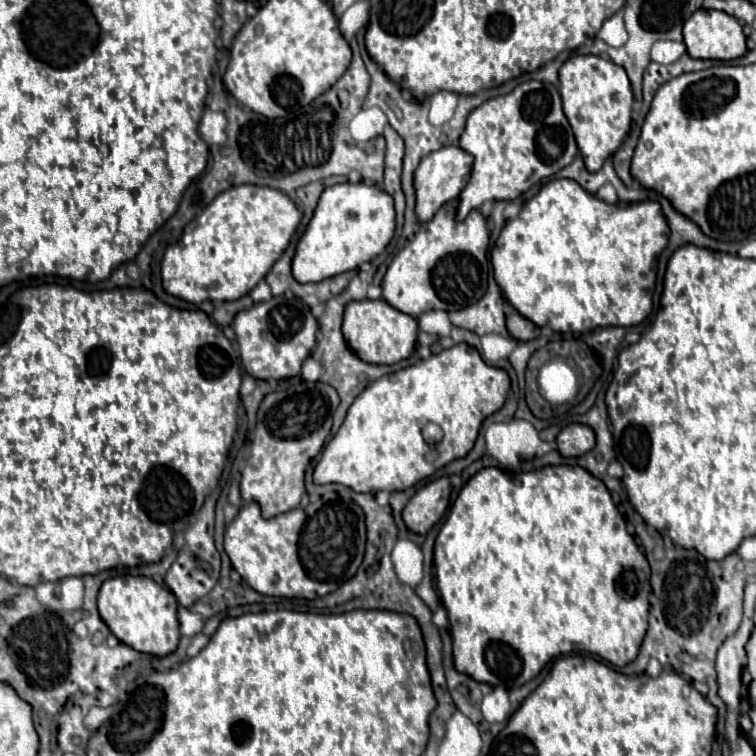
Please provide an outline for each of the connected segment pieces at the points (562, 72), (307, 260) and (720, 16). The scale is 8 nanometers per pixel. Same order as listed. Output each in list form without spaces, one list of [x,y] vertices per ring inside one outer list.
[[[601,55],[571,57],[559,69],[559,93],[585,167],[589,173],[595,173],[621,145],[631,127],[633,91],[627,73],[623,67]]]
[[[341,183],[327,187],[313,211],[313,217],[297,241],[291,273],[299,283],[317,283],[345,271],[359,269],[361,263],[377,257],[395,233],[393,197],[365,183]]]
[[[699,9],[687,19],[687,23],[683,25],[683,41],[687,45],[687,53],[693,59],[729,61],[729,59],[743,57],[747,53],[745,35],[743,35],[743,27],[739,25],[739,21],[735,17],[729,17],[727,13],[711,11],[711,9],[709,11],[707,9]]]

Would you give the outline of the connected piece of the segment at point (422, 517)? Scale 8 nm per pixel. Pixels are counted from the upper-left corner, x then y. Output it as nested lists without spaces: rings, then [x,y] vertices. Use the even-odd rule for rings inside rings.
[[[441,477],[423,485],[403,509],[403,521],[409,531],[425,535],[445,513],[449,505],[449,479]]]

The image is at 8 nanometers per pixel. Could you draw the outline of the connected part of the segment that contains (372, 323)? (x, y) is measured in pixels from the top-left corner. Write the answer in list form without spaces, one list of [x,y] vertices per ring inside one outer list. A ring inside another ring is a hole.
[[[383,299],[377,301],[351,301],[345,307],[343,317],[343,337],[357,357],[373,365],[393,365],[407,359],[417,341],[417,319],[393,309]]]

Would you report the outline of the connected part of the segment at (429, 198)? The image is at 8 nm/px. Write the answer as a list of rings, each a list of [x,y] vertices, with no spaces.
[[[445,147],[439,149],[437,153],[429,153],[429,157],[423,157],[417,171],[415,171],[415,213],[419,223],[427,223],[433,213],[447,201],[455,199],[461,189],[465,187],[469,179],[469,161],[473,161],[467,153],[461,153],[457,147]]]

